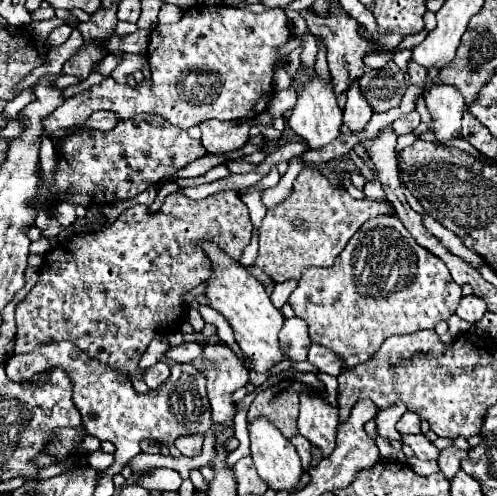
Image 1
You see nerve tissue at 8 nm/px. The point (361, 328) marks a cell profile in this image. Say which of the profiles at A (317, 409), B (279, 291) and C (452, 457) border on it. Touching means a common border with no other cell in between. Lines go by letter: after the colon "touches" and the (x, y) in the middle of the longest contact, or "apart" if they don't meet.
A: apart
B: touches (291, 291)
C: apart

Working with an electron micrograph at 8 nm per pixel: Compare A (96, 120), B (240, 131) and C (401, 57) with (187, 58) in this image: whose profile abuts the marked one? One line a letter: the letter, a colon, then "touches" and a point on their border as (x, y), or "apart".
A: touches (100, 110)
B: touches (224, 120)
C: apart

